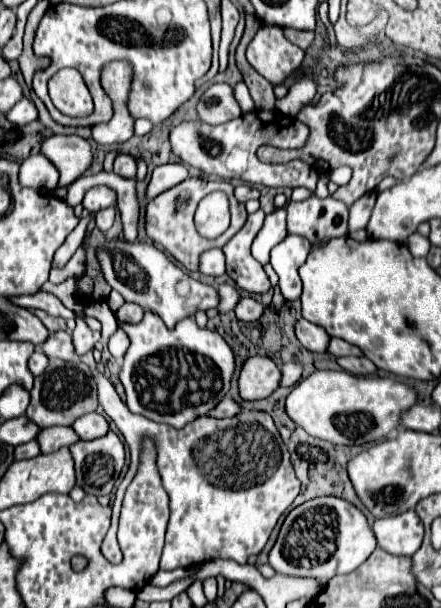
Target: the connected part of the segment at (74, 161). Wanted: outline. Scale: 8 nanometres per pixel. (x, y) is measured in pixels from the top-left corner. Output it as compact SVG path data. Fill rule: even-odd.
M51 136L43 142L43 154L59 168L59 188L69 188L93 164L91 144L81 136Z

